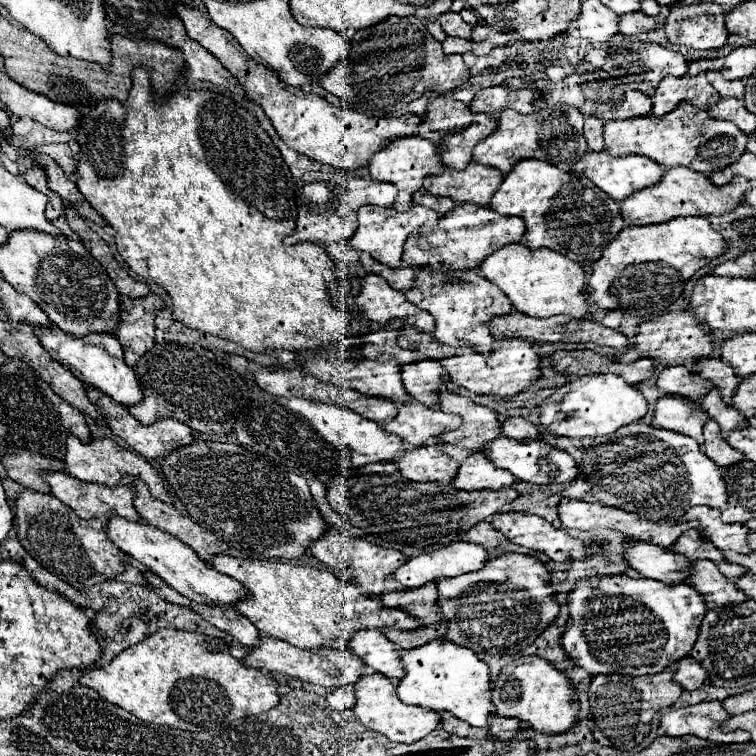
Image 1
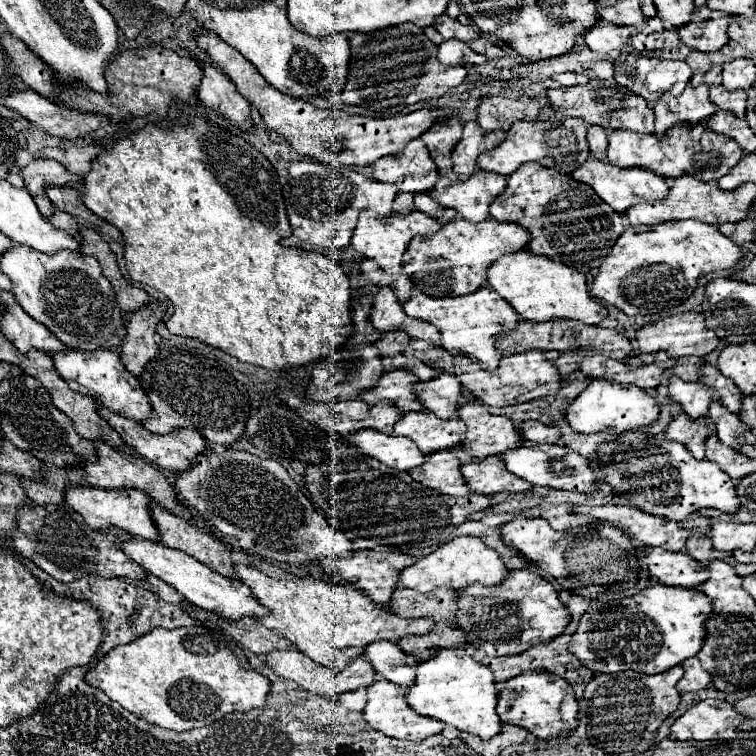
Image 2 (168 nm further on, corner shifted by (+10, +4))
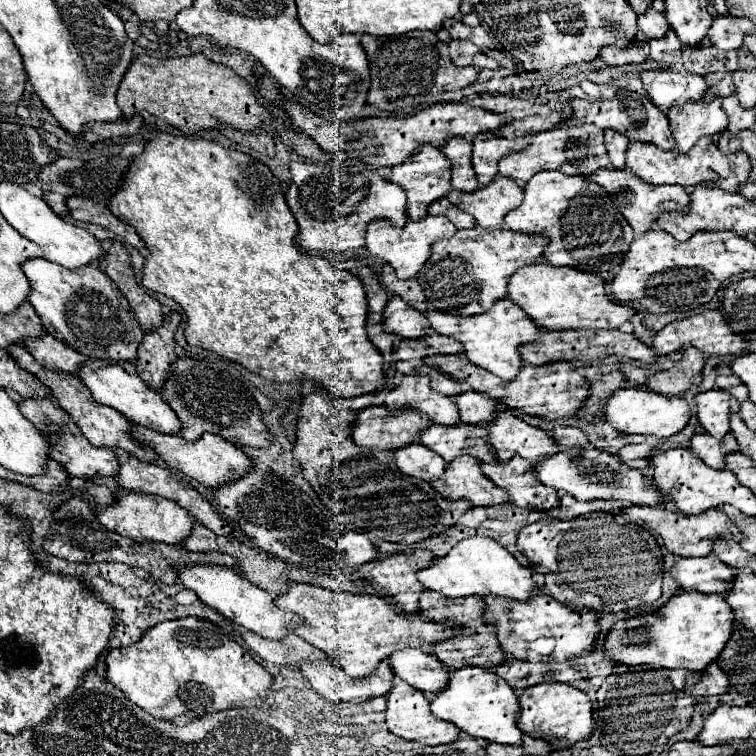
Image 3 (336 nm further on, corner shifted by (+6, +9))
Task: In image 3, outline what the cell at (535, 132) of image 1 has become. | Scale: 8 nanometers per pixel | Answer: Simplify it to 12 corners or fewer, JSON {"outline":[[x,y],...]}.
{"outline":[[593,123],[529,135],[499,161],[499,175],[525,185],[555,169],[591,175],[611,167]]}

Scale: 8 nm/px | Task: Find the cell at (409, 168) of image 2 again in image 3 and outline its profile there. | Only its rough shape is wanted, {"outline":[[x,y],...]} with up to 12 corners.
{"outline":[[423,143],[391,167],[417,221],[451,189],[451,163]]}

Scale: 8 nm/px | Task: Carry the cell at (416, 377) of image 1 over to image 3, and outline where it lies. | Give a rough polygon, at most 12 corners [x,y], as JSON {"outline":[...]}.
{"outline":[[465,391],[451,397],[463,423],[493,419],[495,399]]}

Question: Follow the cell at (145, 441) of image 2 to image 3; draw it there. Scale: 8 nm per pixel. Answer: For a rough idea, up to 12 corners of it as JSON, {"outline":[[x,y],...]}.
{"outline":[[131,425],[171,469],[215,489],[251,467],[239,447]]}

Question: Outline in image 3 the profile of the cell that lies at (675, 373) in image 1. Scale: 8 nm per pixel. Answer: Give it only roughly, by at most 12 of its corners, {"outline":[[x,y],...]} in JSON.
{"outline":[[723,389],[695,393],[701,427],[721,439],[733,397]]}

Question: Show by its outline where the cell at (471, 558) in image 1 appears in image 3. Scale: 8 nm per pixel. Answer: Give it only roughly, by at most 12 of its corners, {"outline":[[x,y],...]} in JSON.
{"outline":[[473,535],[417,571],[445,597],[525,601],[533,571]]}

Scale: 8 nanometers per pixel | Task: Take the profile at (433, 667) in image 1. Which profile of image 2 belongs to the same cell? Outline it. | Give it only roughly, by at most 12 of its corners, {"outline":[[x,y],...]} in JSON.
{"outline":[[465,648],[417,666],[407,702],[481,740],[501,732],[497,682]]}

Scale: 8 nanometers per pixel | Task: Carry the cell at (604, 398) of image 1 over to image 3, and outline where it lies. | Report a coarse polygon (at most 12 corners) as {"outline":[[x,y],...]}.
{"outline":[[641,387],[617,389],[603,421],[621,433],[671,437],[689,405]]}

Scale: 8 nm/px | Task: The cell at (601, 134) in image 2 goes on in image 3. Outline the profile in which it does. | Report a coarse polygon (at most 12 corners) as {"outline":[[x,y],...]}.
{"outline":[[605,129],[605,147],[615,169],[625,167],[629,139]]}

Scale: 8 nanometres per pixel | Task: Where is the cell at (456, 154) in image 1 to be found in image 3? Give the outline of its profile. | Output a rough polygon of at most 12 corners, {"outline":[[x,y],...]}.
{"outline":[[479,133],[471,157],[479,185],[497,175],[497,163],[521,151],[527,137]]}

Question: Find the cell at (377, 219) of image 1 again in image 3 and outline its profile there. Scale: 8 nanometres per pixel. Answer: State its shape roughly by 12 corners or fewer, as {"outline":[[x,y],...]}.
{"outline":[[427,215],[395,227],[367,225],[365,247],[411,279],[429,259],[431,245],[457,227]]}

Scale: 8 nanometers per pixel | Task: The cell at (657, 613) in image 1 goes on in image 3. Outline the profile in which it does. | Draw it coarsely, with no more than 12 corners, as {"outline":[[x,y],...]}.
{"outline":[[679,591],[619,619],[619,667],[703,671],[733,631],[723,595]]}

